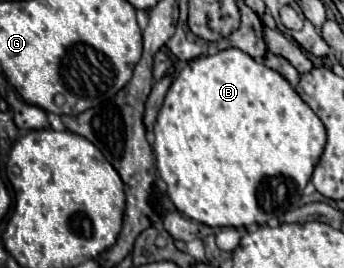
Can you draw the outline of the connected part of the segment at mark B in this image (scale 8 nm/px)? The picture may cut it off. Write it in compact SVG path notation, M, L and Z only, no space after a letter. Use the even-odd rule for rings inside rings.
M231 47L211 57L197 57L179 71L155 123L153 153L177 211L209 227L249 227L263 225L299 205L325 139L321 119L277 71Z

